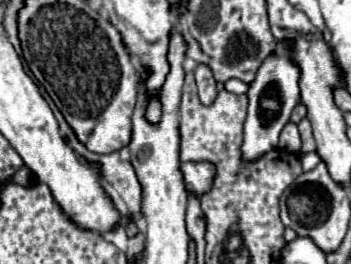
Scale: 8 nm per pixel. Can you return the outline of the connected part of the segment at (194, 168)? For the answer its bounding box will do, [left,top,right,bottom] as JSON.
[181,162,215,196]

